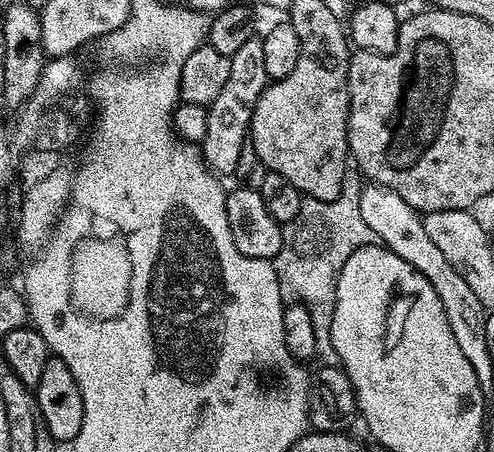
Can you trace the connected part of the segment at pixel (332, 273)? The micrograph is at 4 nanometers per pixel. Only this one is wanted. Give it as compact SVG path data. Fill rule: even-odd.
M349 170L344 174L344 185L336 200L305 198L298 214L294 214L294 218L289 224L283 225L282 250L278 250L274 261L281 296L284 297L285 301L304 305L305 310L310 314L310 322L314 322L315 359L320 360L319 363L325 368L340 367L338 350L334 350L334 342L332 341L332 323L334 322L334 306L338 294L338 278L342 274L342 266L346 266L346 258L350 258L350 254L354 254L354 250L358 250L363 244L377 243L374 230L370 230L370 226L366 226L366 222L362 222L361 187L361 177L355 171Z

